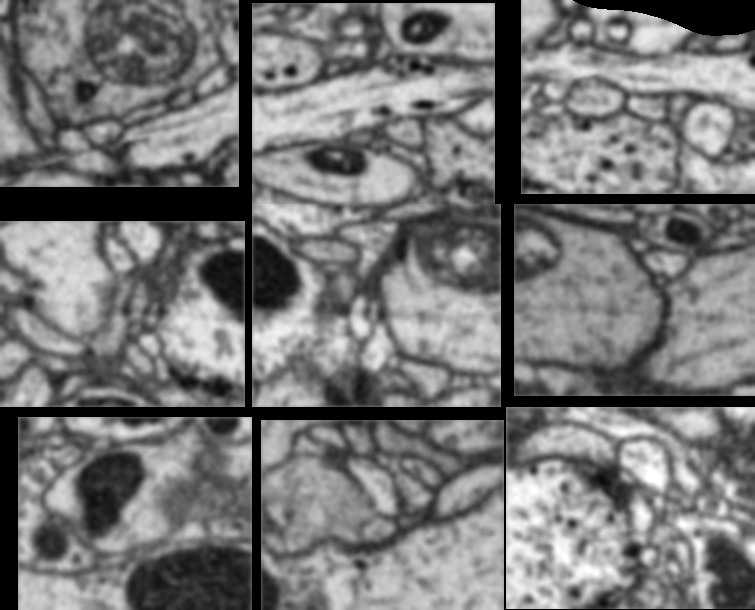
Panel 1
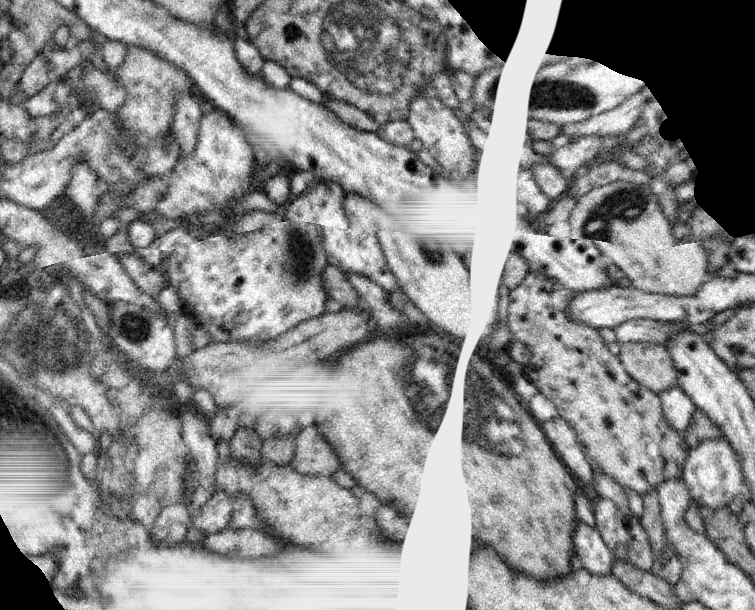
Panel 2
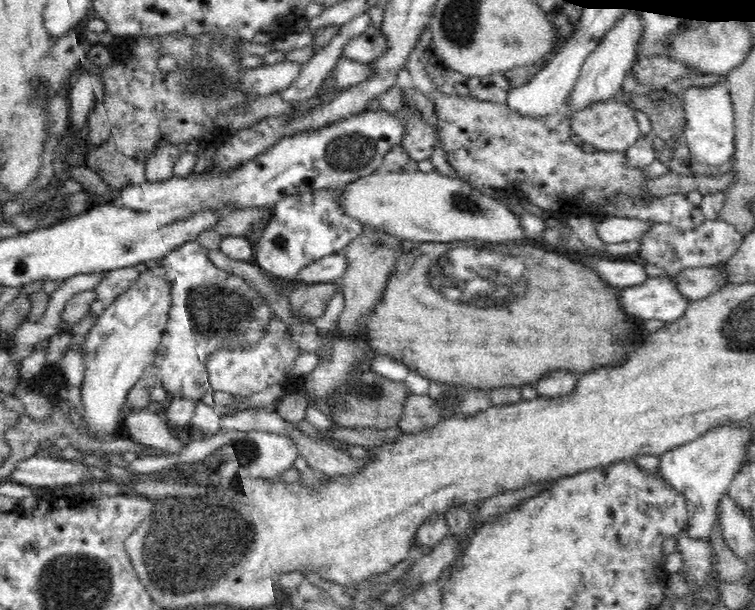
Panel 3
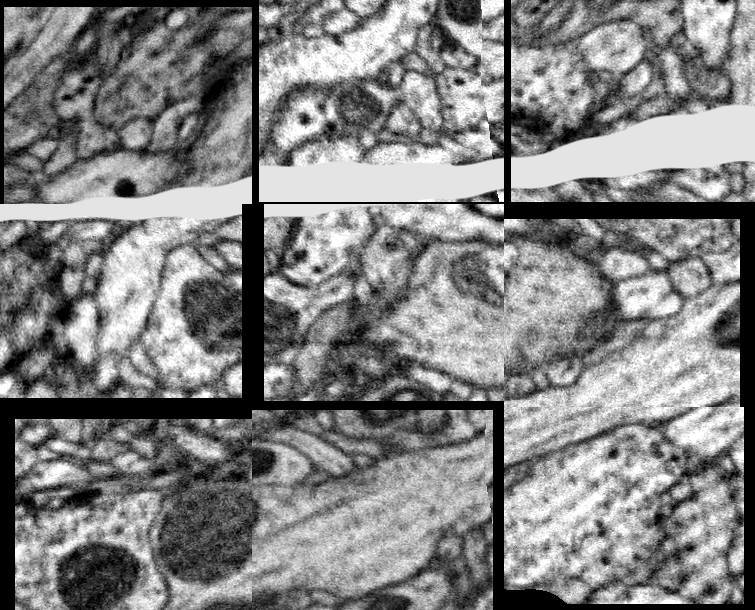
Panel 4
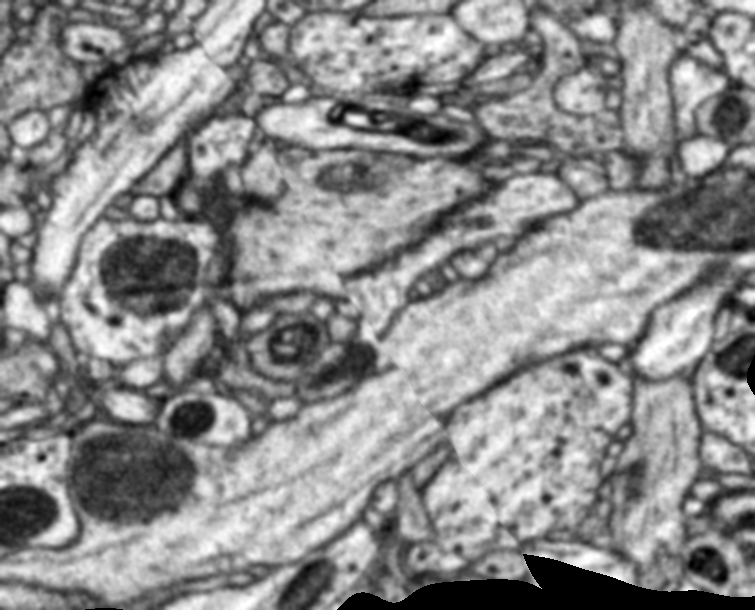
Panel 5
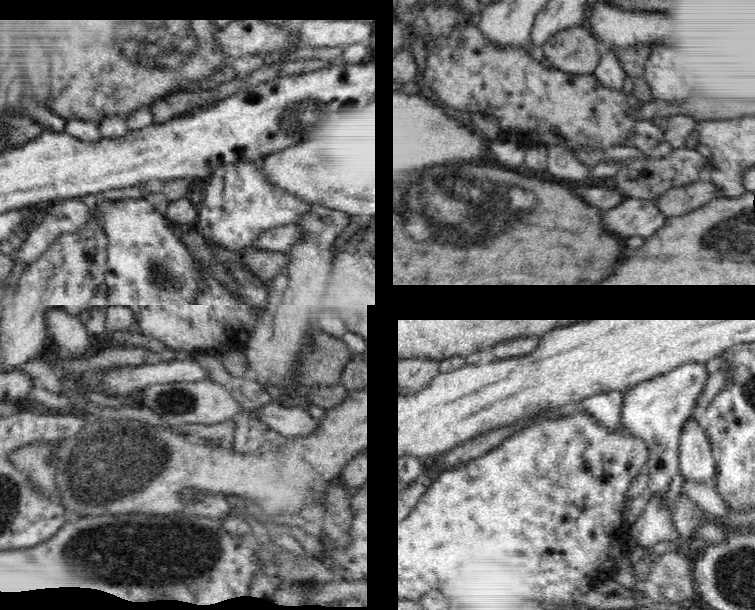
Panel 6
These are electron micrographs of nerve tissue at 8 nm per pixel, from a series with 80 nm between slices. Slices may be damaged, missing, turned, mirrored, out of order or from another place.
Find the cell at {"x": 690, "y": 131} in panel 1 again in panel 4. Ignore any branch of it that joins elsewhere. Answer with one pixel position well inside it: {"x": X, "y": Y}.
{"x": 709, "y": 12}

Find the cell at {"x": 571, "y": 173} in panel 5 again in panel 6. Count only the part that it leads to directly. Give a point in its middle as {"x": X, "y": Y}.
{"x": 674, "y": 203}

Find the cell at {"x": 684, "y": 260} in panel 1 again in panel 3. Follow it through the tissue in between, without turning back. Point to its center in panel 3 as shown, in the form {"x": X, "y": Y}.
{"x": 660, "y": 298}

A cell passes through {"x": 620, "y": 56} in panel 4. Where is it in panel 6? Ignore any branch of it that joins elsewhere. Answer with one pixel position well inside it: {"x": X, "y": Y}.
{"x": 577, "y": 51}

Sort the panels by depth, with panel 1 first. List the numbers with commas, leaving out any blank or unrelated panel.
1, 2, 6, 3, 4, 5

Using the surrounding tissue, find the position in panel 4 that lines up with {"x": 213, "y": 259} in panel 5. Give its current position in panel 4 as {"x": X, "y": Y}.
{"x": 323, "y": 324}

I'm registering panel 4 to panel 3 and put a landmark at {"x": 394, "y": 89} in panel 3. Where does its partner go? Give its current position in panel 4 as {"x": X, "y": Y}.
{"x": 404, "y": 52}

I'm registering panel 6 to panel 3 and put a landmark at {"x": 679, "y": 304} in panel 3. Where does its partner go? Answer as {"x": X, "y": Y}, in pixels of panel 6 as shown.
{"x": 650, "y": 225}

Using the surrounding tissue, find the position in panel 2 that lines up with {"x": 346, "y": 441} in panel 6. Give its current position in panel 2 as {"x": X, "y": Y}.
{"x": 218, "y": 487}

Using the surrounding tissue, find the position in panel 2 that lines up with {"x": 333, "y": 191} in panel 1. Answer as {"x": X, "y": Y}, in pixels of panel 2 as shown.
{"x": 404, "y": 260}

